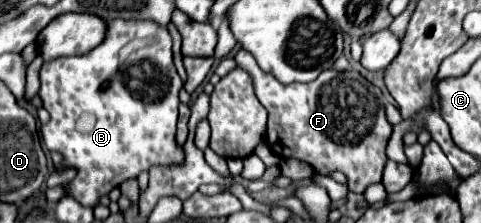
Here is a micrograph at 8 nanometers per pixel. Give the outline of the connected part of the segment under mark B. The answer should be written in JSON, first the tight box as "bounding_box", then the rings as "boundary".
{"bounding_box":[40,21,184,207],"boundary":[[[110,21],[108,23],[108,35],[104,39],[104,43],[100,43],[96,49],[92,49],[86,55],[80,57],[60,57],[60,59],[52,59],[48,63],[42,65],[40,69],[40,97],[44,103],[44,109],[50,113],[50,121],[42,127],[42,137],[44,143],[50,151],[60,151],[62,153],[62,163],[56,165],[60,171],[62,169],[76,169],[76,177],[70,183],[64,183],[64,191],[68,197],[74,197],[78,203],[86,205],[86,207],[96,207],[100,203],[102,195],[108,195],[112,189],[120,187],[124,181],[128,179],[136,179],[142,171],[150,171],[152,167],[178,167],[184,161],[184,149],[182,145],[178,145],[176,141],[176,119],[178,119],[178,91],[182,89],[182,79],[176,73],[176,67],[172,63],[172,37],[168,33],[166,27],[162,25],[154,25],[154,21]]]}

